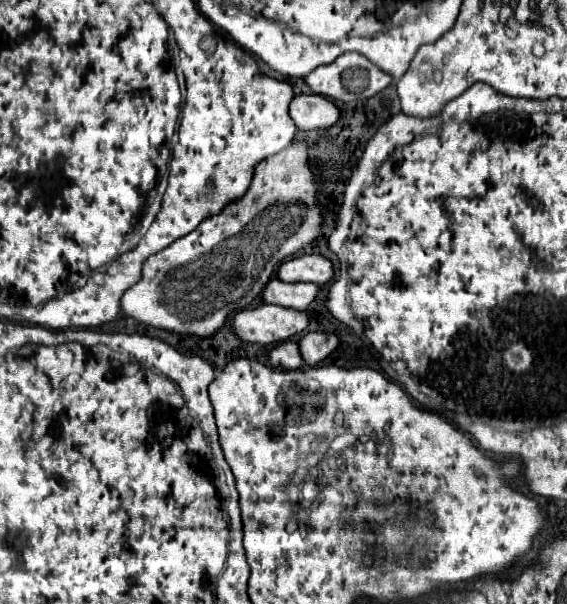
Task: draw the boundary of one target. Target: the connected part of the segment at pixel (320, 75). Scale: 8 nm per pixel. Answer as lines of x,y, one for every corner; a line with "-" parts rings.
344,53
340,55
334,63
330,65
322,65
316,71
312,71
306,77
306,83
310,85
312,93
330,97
330,99
340,99
340,101
356,101
356,99
370,99
376,93
380,93
382,89
386,89
392,83
392,75
382,71
380,67
376,67
372,61
368,61
366,57
362,57
360,53

